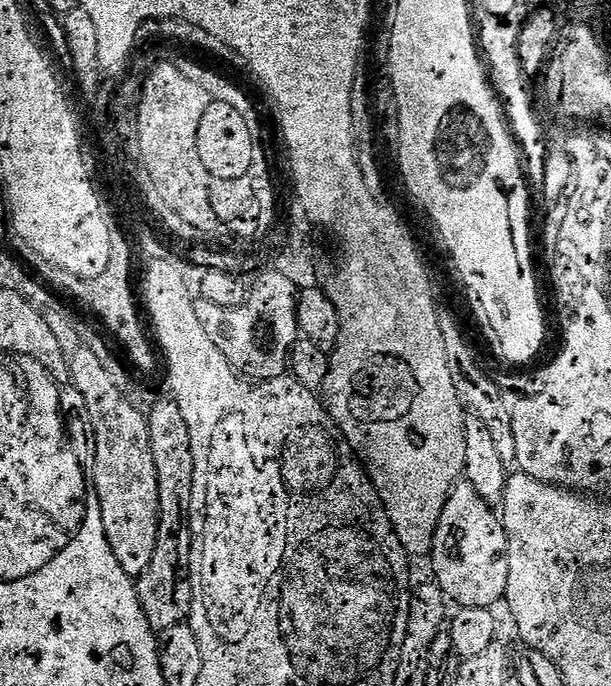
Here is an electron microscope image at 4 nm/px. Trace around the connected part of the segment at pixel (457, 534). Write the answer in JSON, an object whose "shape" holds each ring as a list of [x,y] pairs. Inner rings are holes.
{"shape":[[[468,482],[459,483],[443,508],[441,527],[452,526],[454,548],[450,560],[438,564],[441,588],[463,608],[494,608],[509,591],[508,564],[502,560],[509,549],[510,539],[505,534],[499,513],[485,504]]]}

